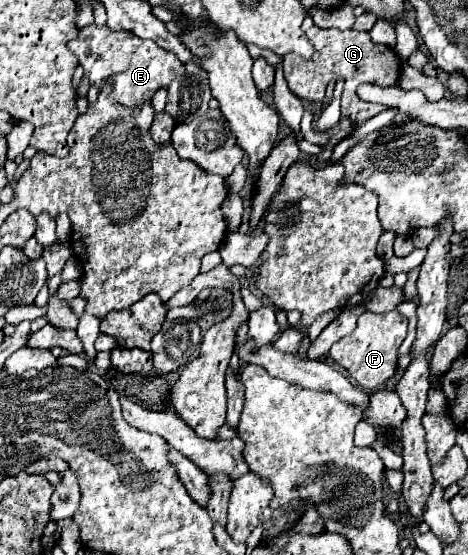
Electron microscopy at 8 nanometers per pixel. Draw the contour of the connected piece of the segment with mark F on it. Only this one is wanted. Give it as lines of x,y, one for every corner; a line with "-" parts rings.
363,312
353,334
335,343
328,355
359,384
363,390
379,390
397,370
397,348
407,336
407,318
399,312

